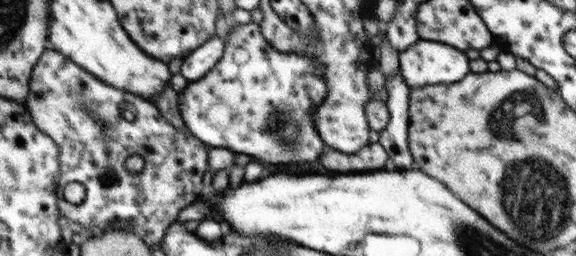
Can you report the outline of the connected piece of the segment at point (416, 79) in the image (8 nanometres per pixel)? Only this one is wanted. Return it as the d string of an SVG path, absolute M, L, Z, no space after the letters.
M419 39L399 53L400 73L411 89L459 82L469 70L467 56L454 46Z

